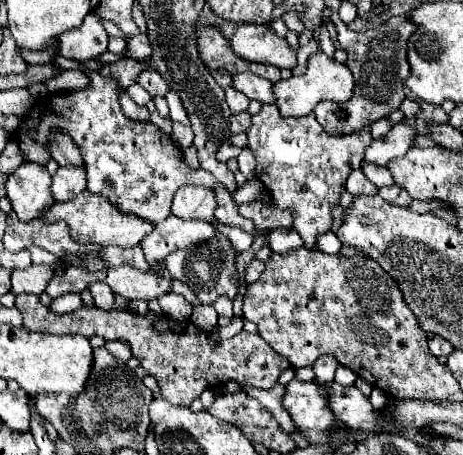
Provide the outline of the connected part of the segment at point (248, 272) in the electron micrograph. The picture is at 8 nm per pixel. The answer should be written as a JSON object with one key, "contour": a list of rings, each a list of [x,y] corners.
{"contour":[[[253,259],[253,261],[247,265],[247,269],[245,269],[245,281],[247,281],[247,283],[255,283],[255,281],[261,277],[263,269],[265,269],[265,263]]]}

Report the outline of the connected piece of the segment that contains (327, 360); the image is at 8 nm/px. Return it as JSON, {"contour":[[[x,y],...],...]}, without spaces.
{"contour":[[[321,355],[315,363],[313,363],[313,371],[317,375],[317,381],[321,383],[329,383],[333,381],[333,375],[335,375],[335,369],[339,367],[337,359],[331,357],[331,355]]]}

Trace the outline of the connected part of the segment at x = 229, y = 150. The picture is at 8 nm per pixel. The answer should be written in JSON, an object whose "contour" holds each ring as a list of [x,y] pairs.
{"contour":[[[225,141],[225,143],[219,147],[217,157],[219,157],[219,161],[227,163],[229,159],[237,159],[237,157],[239,157],[239,153],[241,153],[241,149],[239,149],[239,147],[235,147],[235,145],[231,145],[231,143],[227,143],[227,141]]]}

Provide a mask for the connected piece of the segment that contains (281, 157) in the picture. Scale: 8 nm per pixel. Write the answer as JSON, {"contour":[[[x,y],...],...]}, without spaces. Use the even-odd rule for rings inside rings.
{"contour":[[[263,105],[261,111],[251,117],[247,147],[257,159],[255,173],[265,189],[269,189],[273,205],[291,209],[295,215],[293,229],[303,237],[307,249],[315,247],[319,233],[331,229],[331,209],[339,205],[345,181],[353,169],[361,167],[365,147],[369,147],[371,141],[369,127],[347,137],[335,137],[325,133],[313,113],[307,117],[283,117],[275,105]]]}

